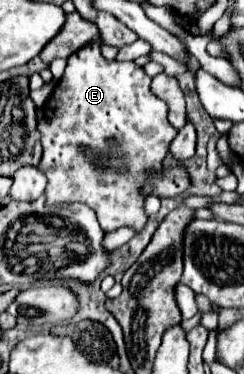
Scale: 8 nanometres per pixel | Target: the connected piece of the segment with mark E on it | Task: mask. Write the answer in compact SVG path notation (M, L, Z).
M100 41L82 47L68 57L66 71L56 83L52 95L46 99L44 119L38 123L44 155L40 171L46 175L46 203L86 203L96 211L102 231L112 233L120 227L130 227L136 233L148 223L144 211L144 185L160 175L168 145L178 133L168 121L168 107L150 91L150 77L136 63L114 63L100 55Z

